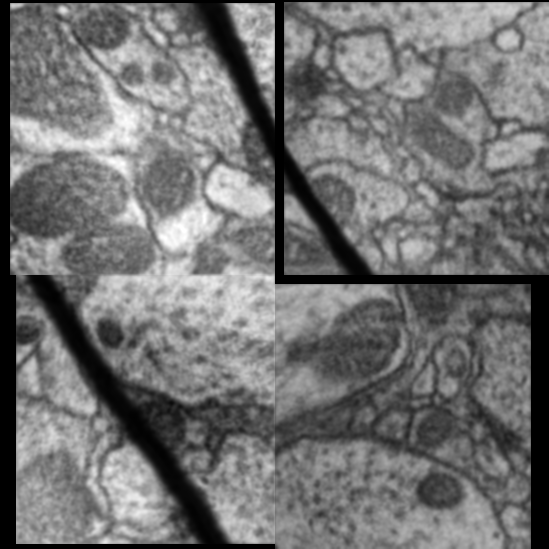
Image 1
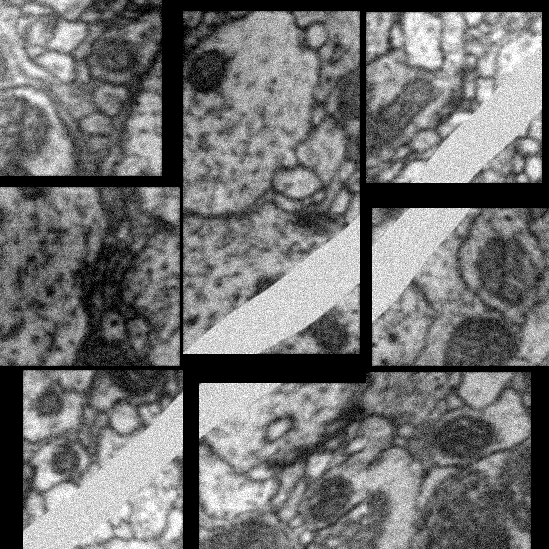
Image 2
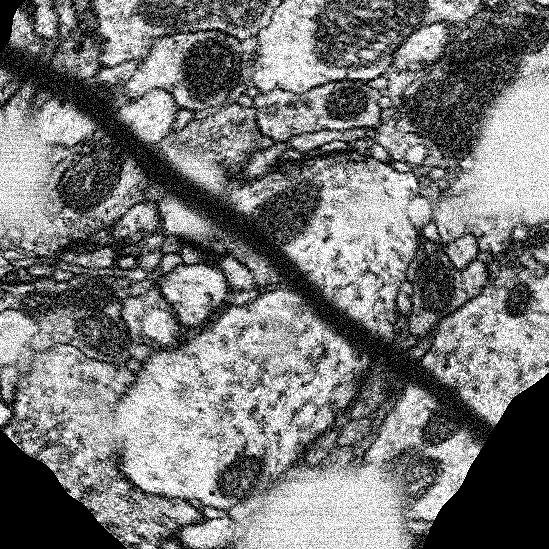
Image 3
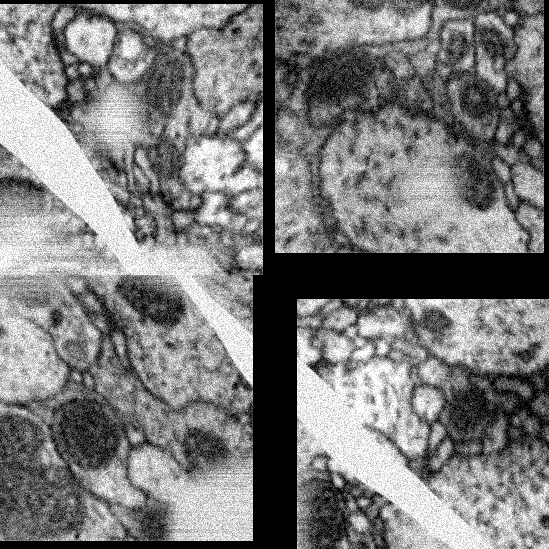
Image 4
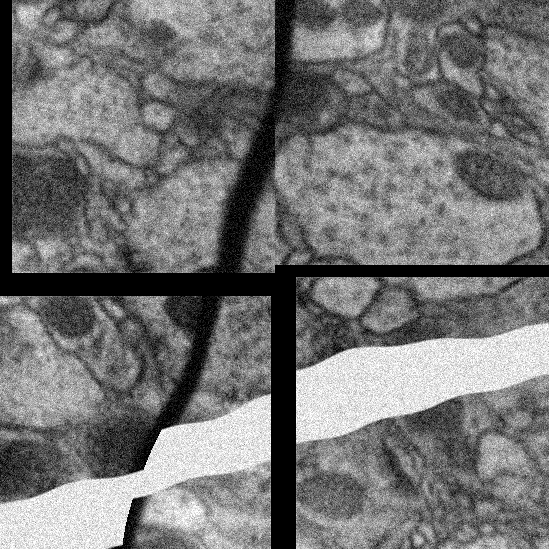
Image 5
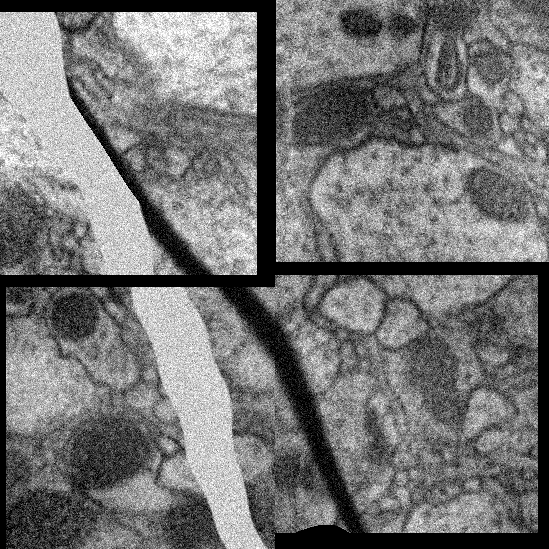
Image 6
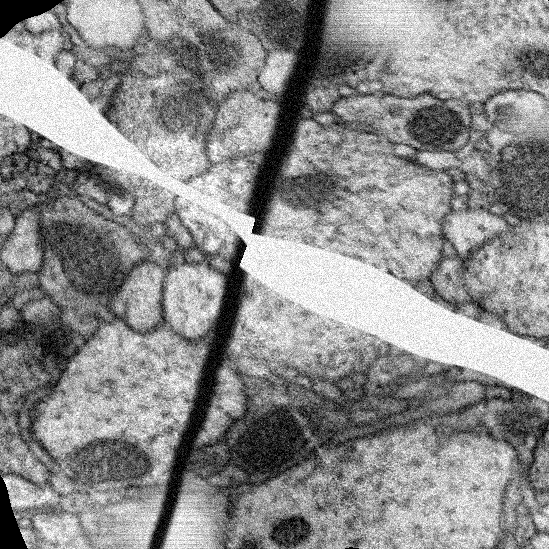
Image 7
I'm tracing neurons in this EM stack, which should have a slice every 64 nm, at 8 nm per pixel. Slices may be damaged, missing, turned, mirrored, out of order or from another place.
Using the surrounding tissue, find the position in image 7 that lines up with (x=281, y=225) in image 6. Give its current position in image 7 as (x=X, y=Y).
(x=251, y=338)

